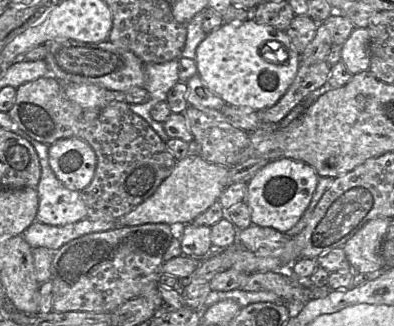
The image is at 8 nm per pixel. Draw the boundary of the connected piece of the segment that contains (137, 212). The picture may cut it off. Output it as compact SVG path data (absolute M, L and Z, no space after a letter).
M190 152L185 158L177 161L171 174L149 198L117 220L119 227L148 223L190 224L219 199L228 185L228 167L210 163L196 152Z

